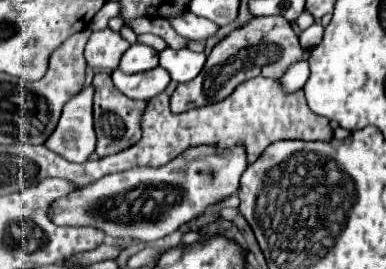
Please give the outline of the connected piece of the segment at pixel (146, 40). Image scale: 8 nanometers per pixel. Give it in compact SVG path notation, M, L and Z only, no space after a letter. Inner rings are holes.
M144 33L138 35L137 41L148 46L151 46L158 53L160 53L161 51L168 47L167 43L162 38L151 33Z

